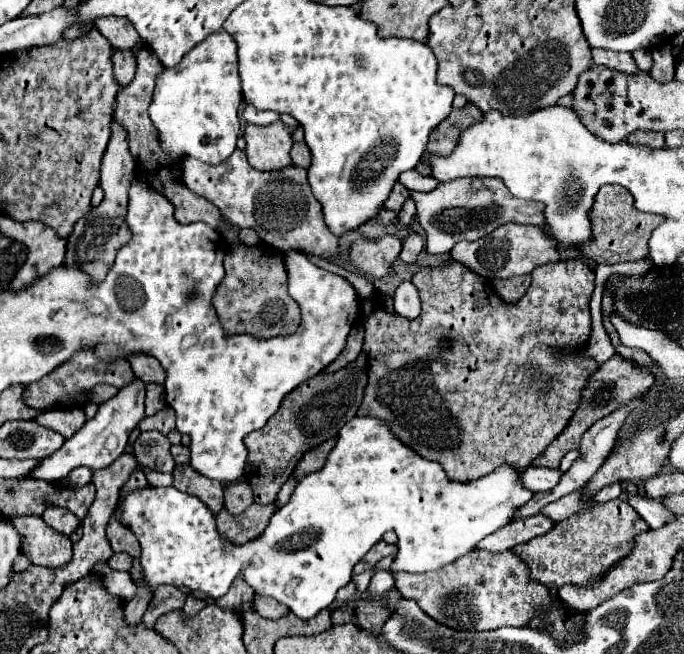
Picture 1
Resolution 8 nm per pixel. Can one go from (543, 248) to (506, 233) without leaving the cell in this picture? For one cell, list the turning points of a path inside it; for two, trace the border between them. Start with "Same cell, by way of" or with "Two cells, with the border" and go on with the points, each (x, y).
Same cell, by way of (525, 242)

